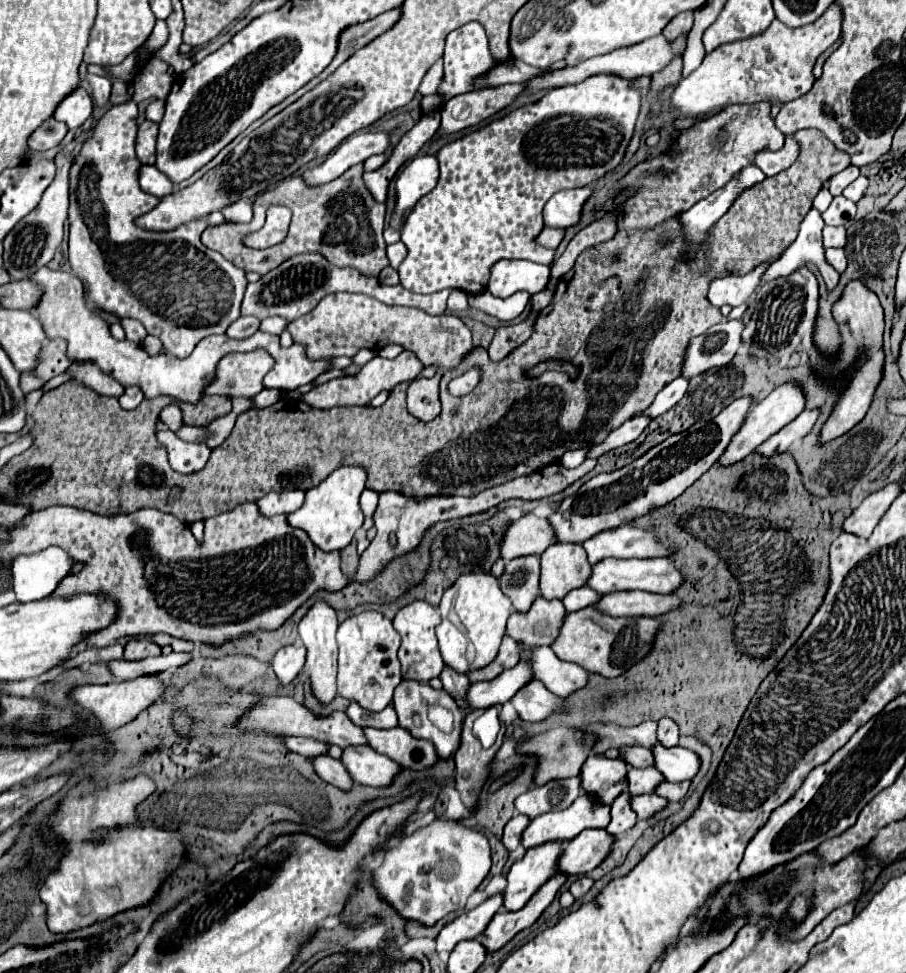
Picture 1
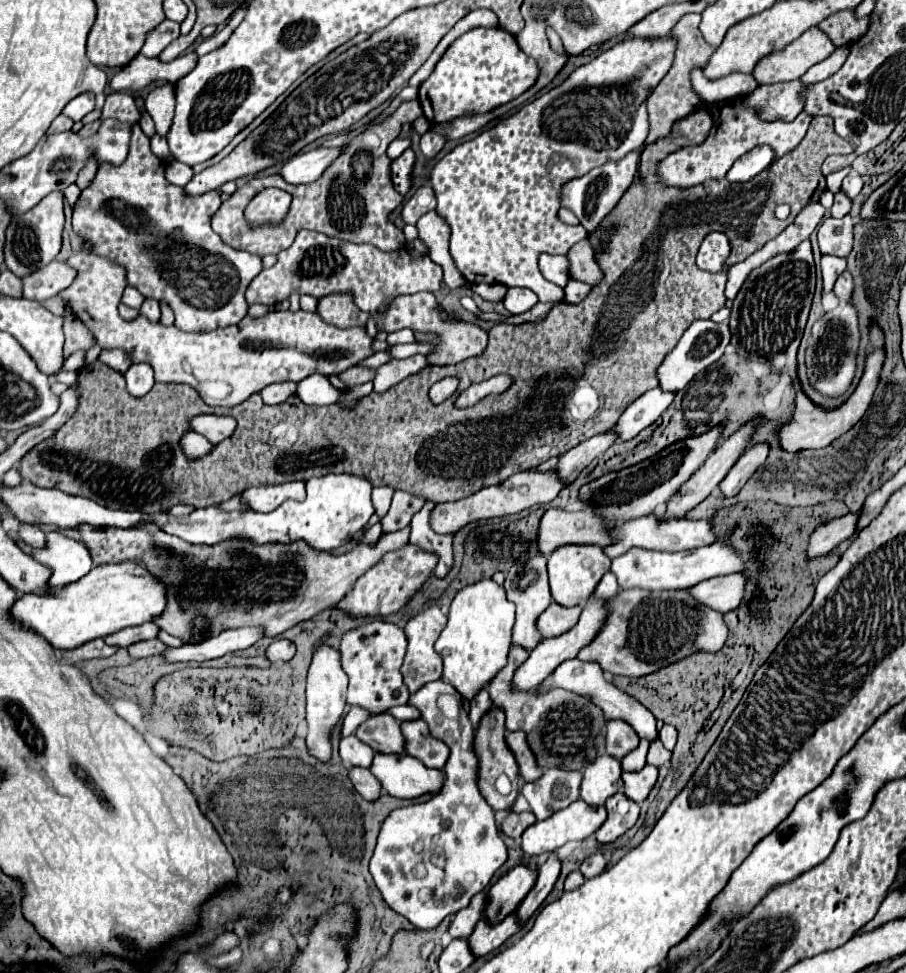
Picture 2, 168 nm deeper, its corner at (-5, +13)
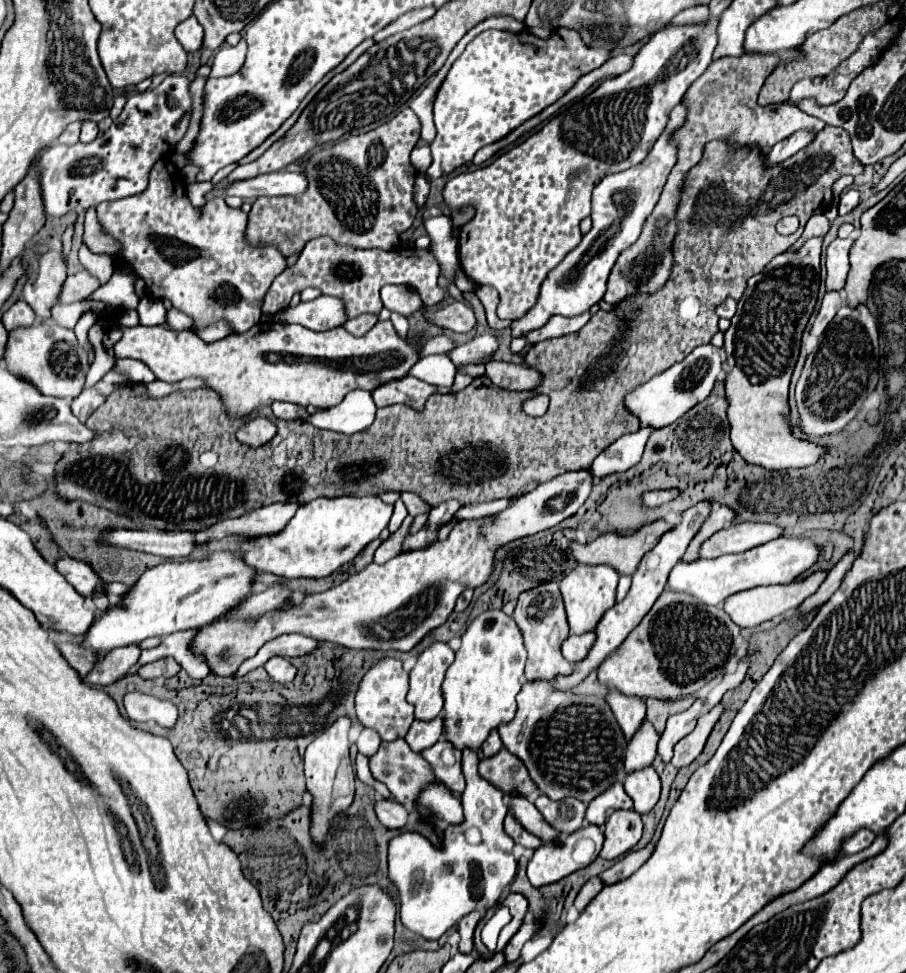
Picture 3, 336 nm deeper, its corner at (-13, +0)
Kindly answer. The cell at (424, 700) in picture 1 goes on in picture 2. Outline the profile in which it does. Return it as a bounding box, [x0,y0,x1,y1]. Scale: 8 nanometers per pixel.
[370,681,508,929]

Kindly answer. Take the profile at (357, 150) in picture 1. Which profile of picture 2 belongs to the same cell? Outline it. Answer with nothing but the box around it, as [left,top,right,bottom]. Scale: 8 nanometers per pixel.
[278,147,340,185]

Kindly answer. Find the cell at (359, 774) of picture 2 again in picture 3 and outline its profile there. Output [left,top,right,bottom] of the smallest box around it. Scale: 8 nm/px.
[374,800,408,828]

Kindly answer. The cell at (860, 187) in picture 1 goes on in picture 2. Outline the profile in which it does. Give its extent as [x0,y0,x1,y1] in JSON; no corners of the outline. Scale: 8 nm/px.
[842,173,864,199]

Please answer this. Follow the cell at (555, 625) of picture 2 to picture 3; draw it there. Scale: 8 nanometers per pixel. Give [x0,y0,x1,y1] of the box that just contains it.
[562,632,594,662]

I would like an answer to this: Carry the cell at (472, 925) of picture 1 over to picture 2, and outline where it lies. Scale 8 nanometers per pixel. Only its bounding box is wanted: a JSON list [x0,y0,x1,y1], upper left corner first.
[448,893,486,939]

